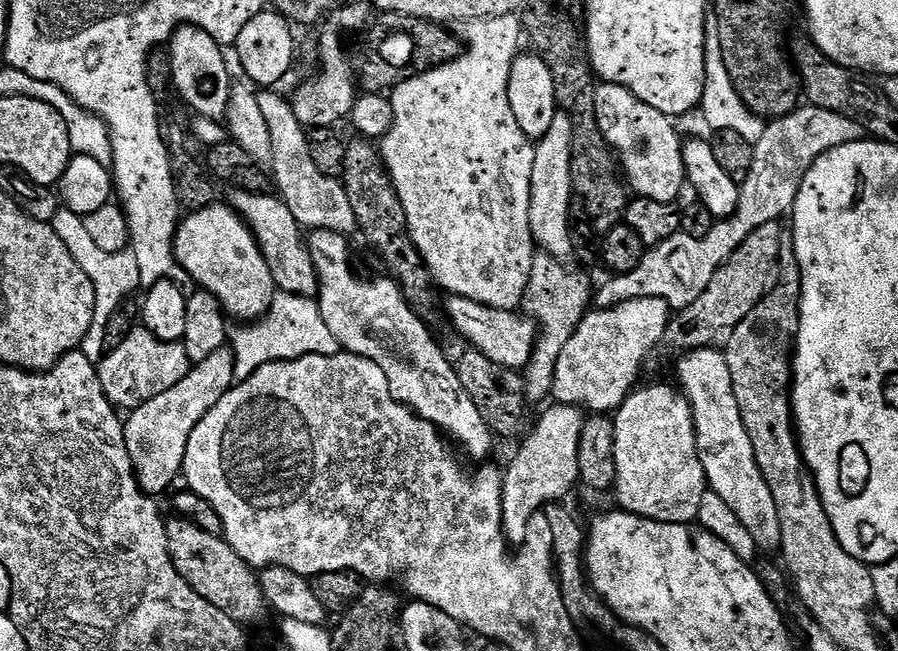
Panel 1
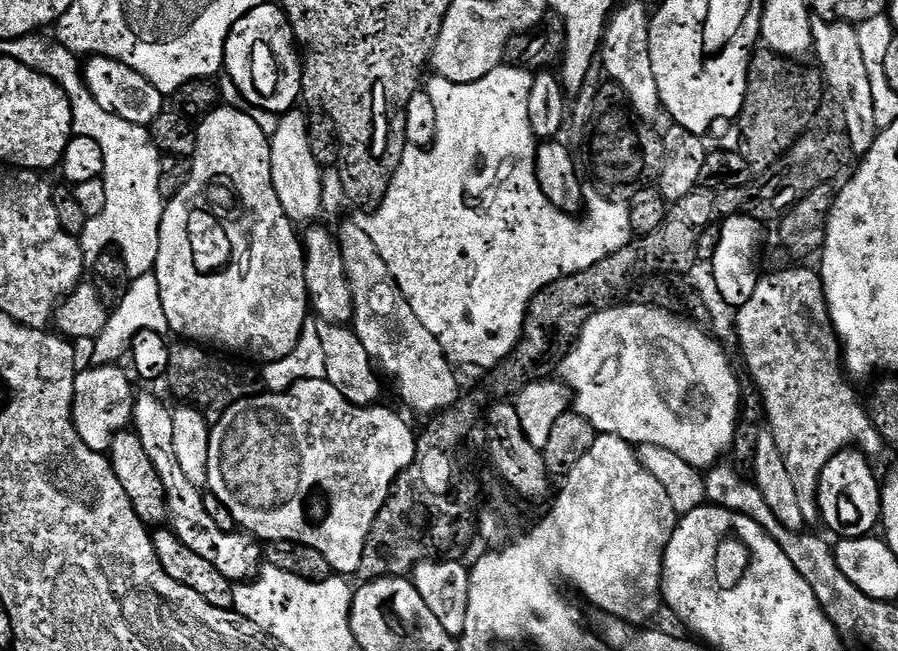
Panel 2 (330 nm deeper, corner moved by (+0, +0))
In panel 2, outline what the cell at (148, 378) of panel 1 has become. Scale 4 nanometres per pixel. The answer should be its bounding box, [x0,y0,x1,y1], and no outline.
[72,364,133,453]

